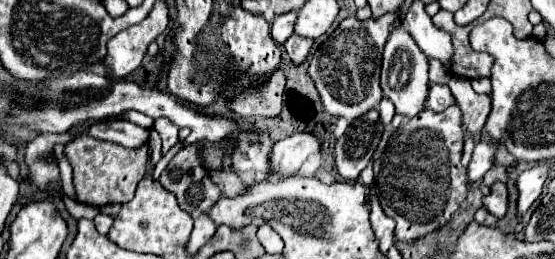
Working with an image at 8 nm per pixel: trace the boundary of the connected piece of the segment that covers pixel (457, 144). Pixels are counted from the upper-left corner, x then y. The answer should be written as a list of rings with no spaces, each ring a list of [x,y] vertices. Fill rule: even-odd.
[[[454,104],[444,112],[420,112],[414,118],[408,118],[392,132],[386,150],[378,160],[374,160],[374,184],[378,190],[380,206],[386,216],[396,222],[396,238],[410,242],[426,236],[428,232],[448,224],[450,216],[460,208],[468,194],[468,176],[466,168],[460,164],[464,146],[464,130],[460,126],[460,108]]]

